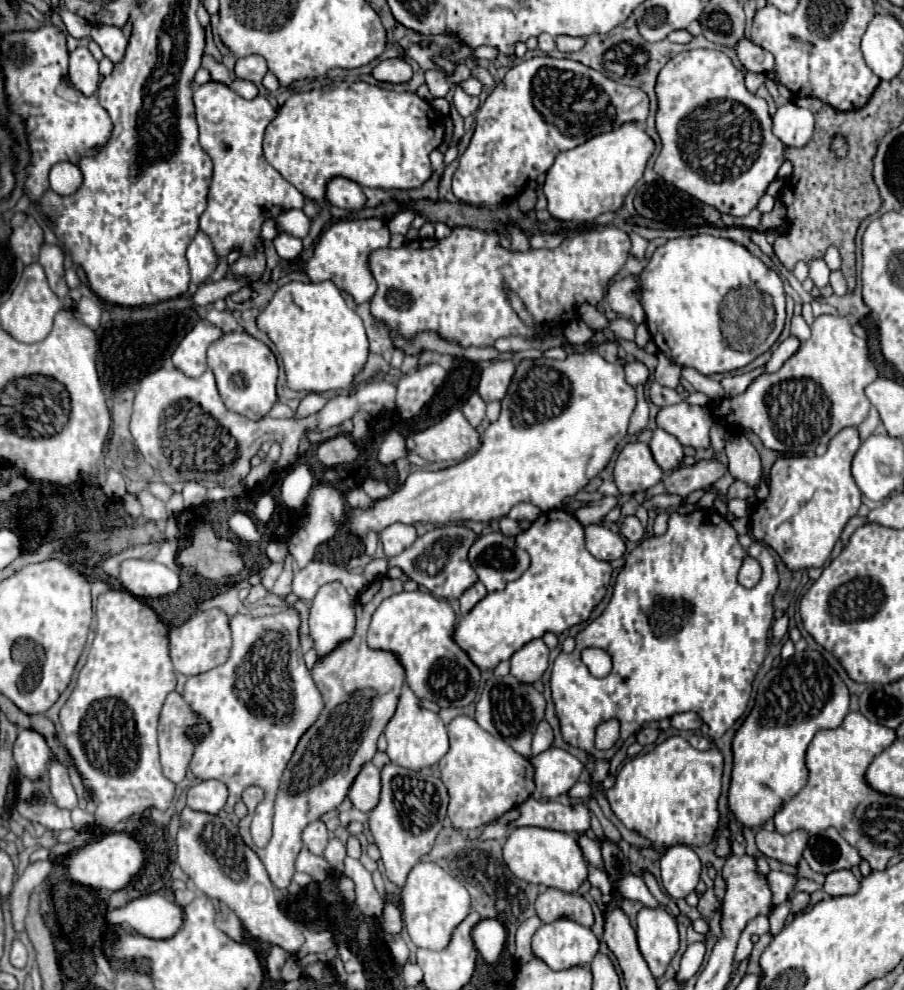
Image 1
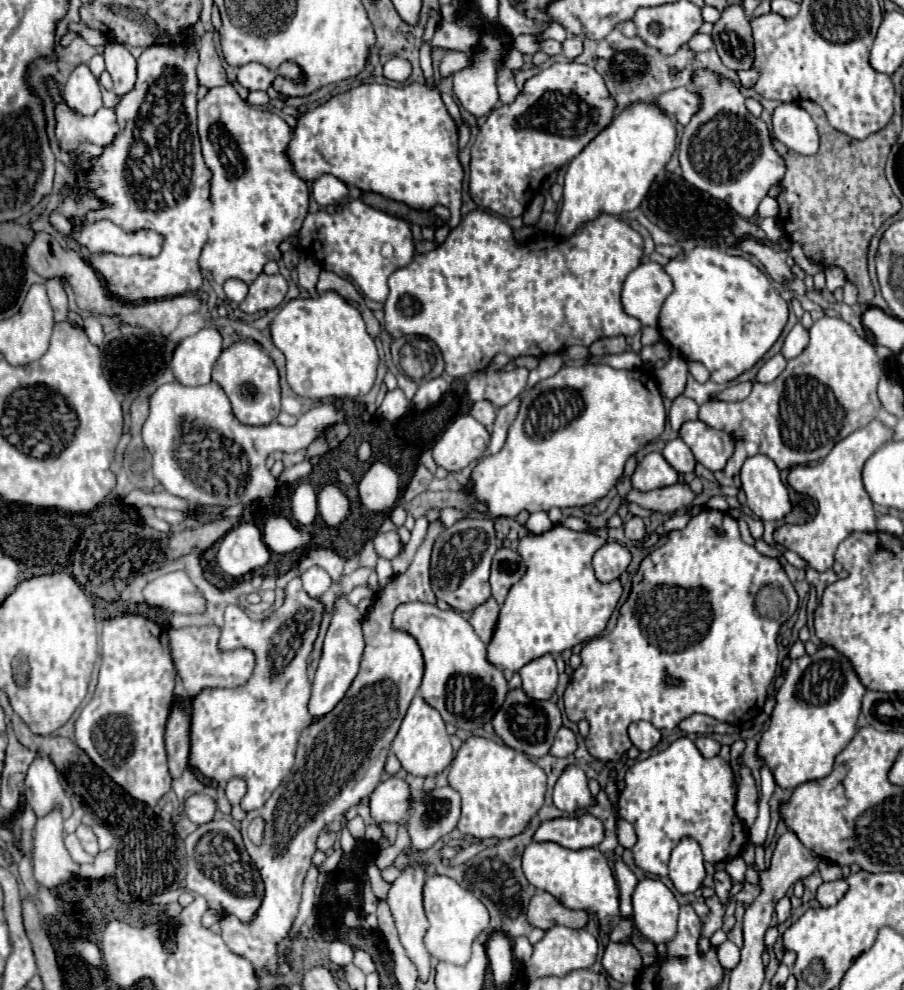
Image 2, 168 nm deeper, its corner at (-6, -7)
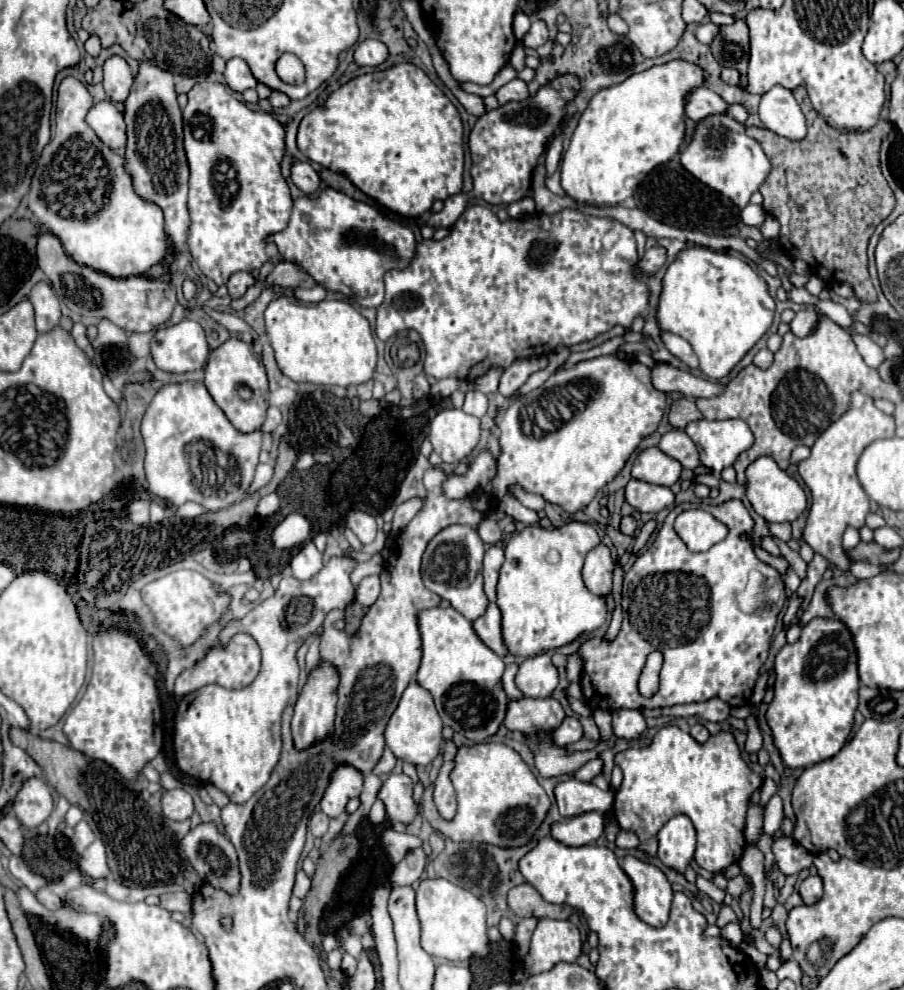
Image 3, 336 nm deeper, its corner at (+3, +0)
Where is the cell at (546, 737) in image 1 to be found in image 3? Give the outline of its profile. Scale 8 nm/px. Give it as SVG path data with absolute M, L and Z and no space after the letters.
M565 717L565 721L559 725L559 729L553 731L555 741L559 741L559 745L569 745L575 743L583 737L583 725L577 717Z

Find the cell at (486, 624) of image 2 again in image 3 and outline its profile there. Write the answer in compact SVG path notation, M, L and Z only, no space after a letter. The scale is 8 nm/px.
M489 603L487 613L483 617L479 617L477 621L473 621L473 629L477 631L479 639L493 649L499 657L509 655L505 643L503 643L503 635L501 635L501 611L495 603Z

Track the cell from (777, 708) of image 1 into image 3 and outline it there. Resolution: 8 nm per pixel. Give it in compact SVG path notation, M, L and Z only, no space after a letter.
M837 617L811 619L803 625L801 637L779 651L775 673L775 697L767 709L767 723L785 765L805 769L839 753L853 729L859 703L857 651L847 625Z

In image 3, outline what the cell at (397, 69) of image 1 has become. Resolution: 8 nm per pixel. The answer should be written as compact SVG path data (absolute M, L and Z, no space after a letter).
M363 41L353 55L359 67L377 67L387 59L387 47L381 41Z

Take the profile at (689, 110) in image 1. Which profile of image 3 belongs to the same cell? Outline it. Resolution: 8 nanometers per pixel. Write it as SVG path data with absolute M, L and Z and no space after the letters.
M727 113L723 117L709 117L697 125L689 147L681 153L681 165L707 187L723 193L725 197L731 197L739 209L749 203L749 197L761 187L771 171L771 163L761 145L747 137L745 127Z

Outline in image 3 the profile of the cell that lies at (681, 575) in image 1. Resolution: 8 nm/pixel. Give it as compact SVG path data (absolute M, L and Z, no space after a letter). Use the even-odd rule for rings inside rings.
M729 499L721 505L705 505L705 503L683 503L677 505L665 519L663 527L659 529L651 547L637 557L633 567L625 573L623 581L623 627L615 641L607 643L605 639L591 639L583 643L581 657L583 657L583 693L585 700L599 709L639 709L639 707L673 707L683 703L707 701L713 697L721 697L731 707L747 705L751 699L751 691L755 687L759 667L765 663L769 655L771 635L777 623L779 609L771 609L769 617L759 613L743 613L737 603L737 595L745 591L747 579L751 571L759 571L763 577L769 577L781 585L781 575L767 563L759 561L753 545L751 545L751 531L755 521L751 519L747 507L739 499ZM687 509L705 509L717 521L727 525L729 533L723 541L715 543L705 553L691 553L687 545L679 539L673 529L673 521L679 513ZM739 533L745 533L747 539L743 541ZM659 649L663 653L663 671L661 671L661 687L657 695L645 699L637 691L637 679L645 665L647 655Z

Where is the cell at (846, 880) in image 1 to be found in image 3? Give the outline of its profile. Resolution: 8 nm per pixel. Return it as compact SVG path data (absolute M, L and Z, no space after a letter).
M807 877L799 885L799 895L805 905L813 905L823 897L823 881L819 877Z

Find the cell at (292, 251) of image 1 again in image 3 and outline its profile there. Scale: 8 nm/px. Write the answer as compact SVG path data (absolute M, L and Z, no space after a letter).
M321 285L312 289L295 289L294 291L294 296L303 303L319 303L325 299L325 295L327 295L327 291Z

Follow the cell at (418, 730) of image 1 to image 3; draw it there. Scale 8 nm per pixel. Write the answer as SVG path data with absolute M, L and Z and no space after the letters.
M411 681L405 689L405 693L401 695L401 701L395 709L395 713L391 715L387 729L385 729L385 743L389 745L389 749L395 753L395 757L413 763L413 765L429 765L439 753L441 753L441 717L435 709L433 697L427 689L423 689L417 681Z

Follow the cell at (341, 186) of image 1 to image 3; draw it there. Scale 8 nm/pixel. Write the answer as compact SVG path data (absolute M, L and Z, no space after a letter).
M293 163L291 165L291 181L303 191L303 193L315 193L321 179L319 173L309 165L309 163Z

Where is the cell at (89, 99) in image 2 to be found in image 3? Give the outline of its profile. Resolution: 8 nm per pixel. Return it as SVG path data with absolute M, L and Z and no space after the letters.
M73 77L63 79L57 97L55 137L43 149L35 173L31 177L31 187L27 193L29 209L39 219L41 225L45 225L55 237L61 239L65 253L79 265L87 265L99 273L117 279L145 275L149 273L151 267L163 263L163 259L171 251L163 227L165 225L163 211L155 203L145 201L135 191L133 177L125 169L125 159L117 155L113 149L109 149L105 143L101 143L99 137L95 137L95 131L85 121L85 115L89 113L91 107L93 99L87 87Z

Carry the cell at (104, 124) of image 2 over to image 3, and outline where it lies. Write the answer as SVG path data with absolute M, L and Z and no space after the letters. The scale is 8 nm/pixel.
M101 101L93 105L93 109L87 115L87 123L95 129L95 133L107 147L123 149L127 145L123 115L111 101Z

